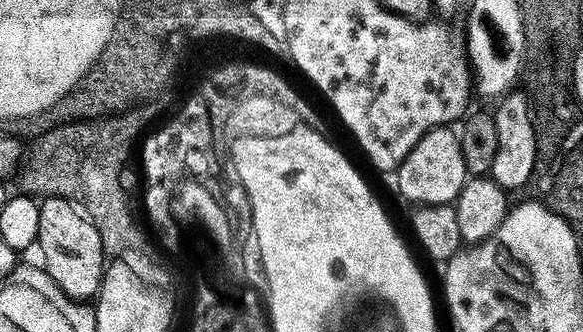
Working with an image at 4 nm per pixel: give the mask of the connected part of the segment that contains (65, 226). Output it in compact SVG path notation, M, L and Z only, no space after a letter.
M44 197L39 202L37 250L43 253L42 268L66 292L68 298L91 300L98 295L99 286L103 283L105 251L97 228L76 203L53 197Z

